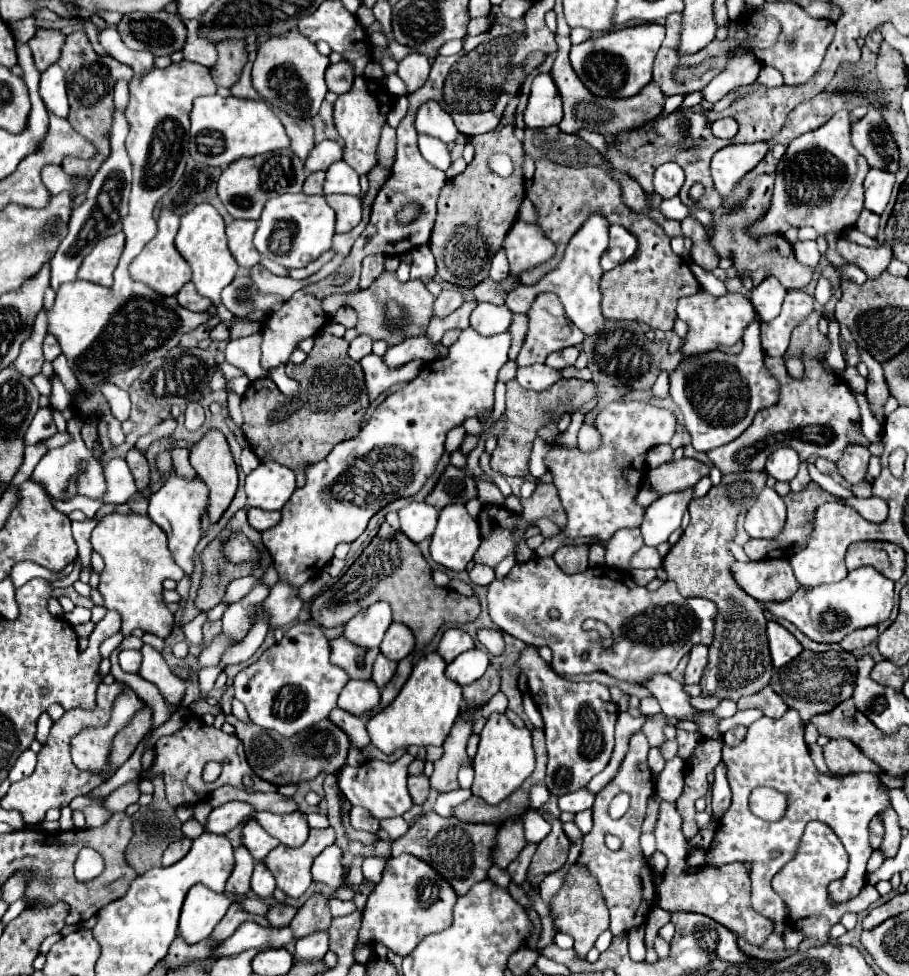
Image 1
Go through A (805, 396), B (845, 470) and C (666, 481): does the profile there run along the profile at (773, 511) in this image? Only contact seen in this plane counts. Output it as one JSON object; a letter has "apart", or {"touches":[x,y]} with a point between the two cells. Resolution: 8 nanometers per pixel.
{"A":"apart","B":"apart","C":"apart"}

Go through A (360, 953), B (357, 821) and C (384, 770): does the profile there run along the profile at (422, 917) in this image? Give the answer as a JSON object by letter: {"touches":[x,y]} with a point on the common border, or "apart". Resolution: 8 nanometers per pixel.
{"A":{"touches":[364,942]},"B":"apart","C":"apart"}

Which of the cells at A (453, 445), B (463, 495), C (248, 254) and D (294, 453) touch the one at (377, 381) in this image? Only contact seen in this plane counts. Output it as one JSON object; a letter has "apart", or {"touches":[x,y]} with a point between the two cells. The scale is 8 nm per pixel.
{"A":"apart","B":"apart","C":"apart","D":{"touches":[364,382]}}

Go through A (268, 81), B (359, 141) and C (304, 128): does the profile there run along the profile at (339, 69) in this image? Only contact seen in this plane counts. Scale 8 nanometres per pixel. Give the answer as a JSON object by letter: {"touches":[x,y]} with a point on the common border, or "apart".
{"A":{"touches":[324,78]},"B":{"touches":[350,88]},"C":"apart"}

